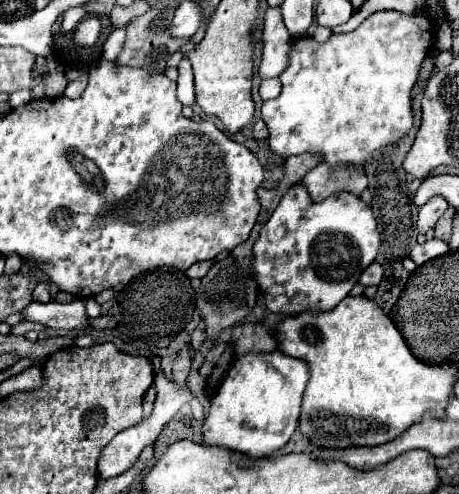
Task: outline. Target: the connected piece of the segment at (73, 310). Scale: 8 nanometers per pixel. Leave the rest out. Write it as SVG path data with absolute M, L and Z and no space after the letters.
M75 299L73 303L65 303L65 305L57 301L49 301L49 303L33 301L21 311L21 315L25 321L35 321L45 327L65 329L65 331L85 329L89 319L85 313L83 299Z

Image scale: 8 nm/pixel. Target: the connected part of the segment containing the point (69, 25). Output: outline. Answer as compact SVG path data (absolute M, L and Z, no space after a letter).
M71 7L65 11L63 15L63 23L61 23L61 33L71 33L75 29L75 25L85 17L85 7Z

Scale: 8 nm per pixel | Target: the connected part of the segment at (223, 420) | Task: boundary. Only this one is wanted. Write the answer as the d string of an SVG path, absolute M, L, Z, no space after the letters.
M275 349L273 353L261 353L259 359L251 359L251 353L241 355L231 365L225 381L211 399L209 415L203 425L205 443L241 451L253 459L269 457L293 435L299 423L301 399L307 383L307 363L285 355L281 349Z

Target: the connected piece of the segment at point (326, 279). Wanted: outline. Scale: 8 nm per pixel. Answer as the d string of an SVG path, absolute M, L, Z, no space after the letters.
M295 185L265 221L253 245L253 267L265 305L273 313L331 311L375 261L381 239L373 211L351 193L339 193L331 199L313 203L307 191Z

